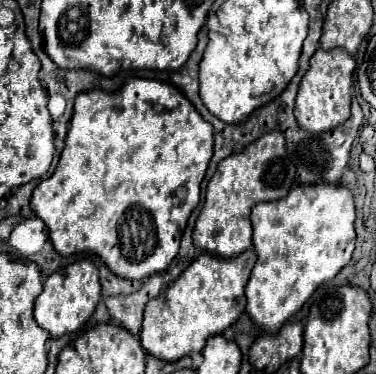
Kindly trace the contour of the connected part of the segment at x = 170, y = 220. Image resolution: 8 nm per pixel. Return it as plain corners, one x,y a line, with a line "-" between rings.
132,79
118,93
84,91
76,97
74,115
72,115
70,129
66,135
66,145
64,145
64,151
62,151
60,161
56,165
56,171
48,179
44,179
36,185
32,199
30,199
30,207
48,225
50,241
60,255
72,255
72,253
88,251
88,253
98,255
106,263
106,267
118,277
124,277
124,279
150,277
154,273
166,271
166,267
170,265
170,261
178,253
186,221
188,221
192,209
200,203
200,183
202,183
206,169
208,169
208,163
212,159
212,145
214,145
212,125
208,121
200,119
200,113
192,107
192,103
188,103
188,99
184,99
184,95
180,95
178,87
174,87
170,83
152,81
152,79

